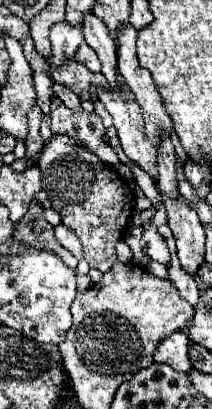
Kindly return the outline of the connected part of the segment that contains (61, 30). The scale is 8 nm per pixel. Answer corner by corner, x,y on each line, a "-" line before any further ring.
62,22
50,30
50,40
54,54
54,58
50,58
50,68
54,70
64,64
64,44
82,44
82,32
76,26

